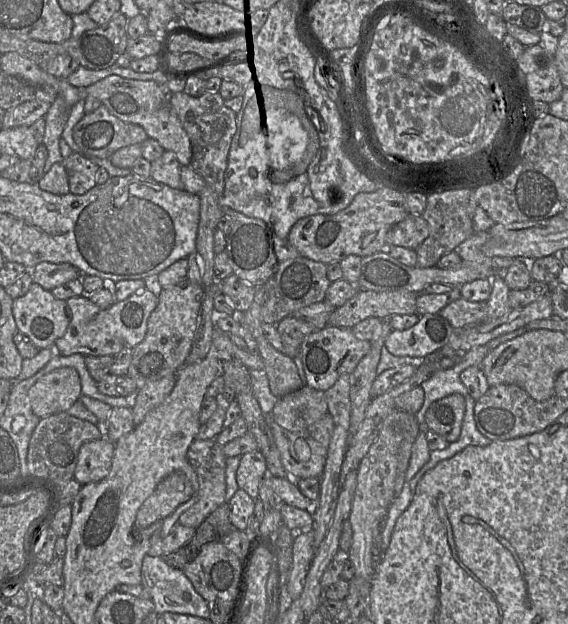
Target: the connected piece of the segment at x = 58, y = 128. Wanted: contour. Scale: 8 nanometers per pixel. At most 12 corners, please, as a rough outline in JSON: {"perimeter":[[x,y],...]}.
{"perimeter":[[57,95],[46,115],[44,172],[61,163],[59,141],[70,108]]}

